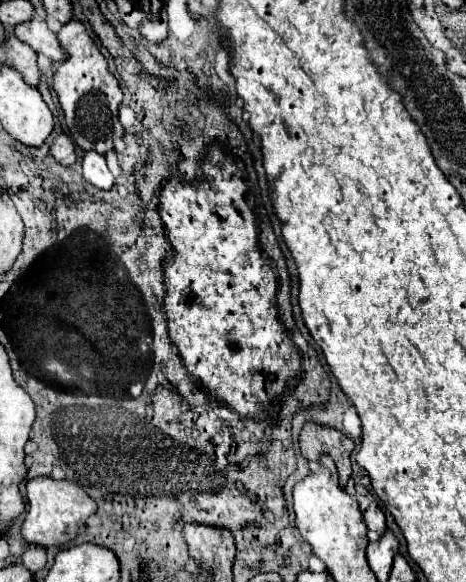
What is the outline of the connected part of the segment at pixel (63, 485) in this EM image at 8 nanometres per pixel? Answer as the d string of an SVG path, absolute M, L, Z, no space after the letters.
M47 476L33 478L27 482L27 502L29 502L29 508L21 524L21 536L27 544L35 544L43 548L61 546L73 540L79 528L85 526L85 520L97 510L95 502L83 492L83 488L79 488L69 480L51 480Z

